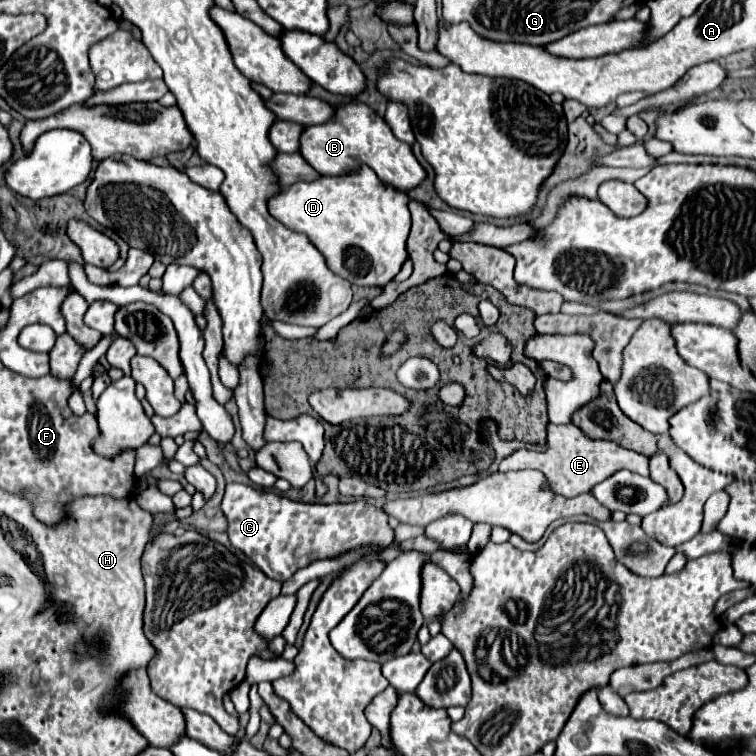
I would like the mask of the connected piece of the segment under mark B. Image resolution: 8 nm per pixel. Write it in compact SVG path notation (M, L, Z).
M360 102L338 106L336 118L328 124L308 126L300 142L300 154L322 176L350 174L356 172L362 164L368 164L384 184L404 194L414 190L426 178L426 170L412 154L412 148L394 136L392 128L384 122L384 118L376 116L366 104Z

